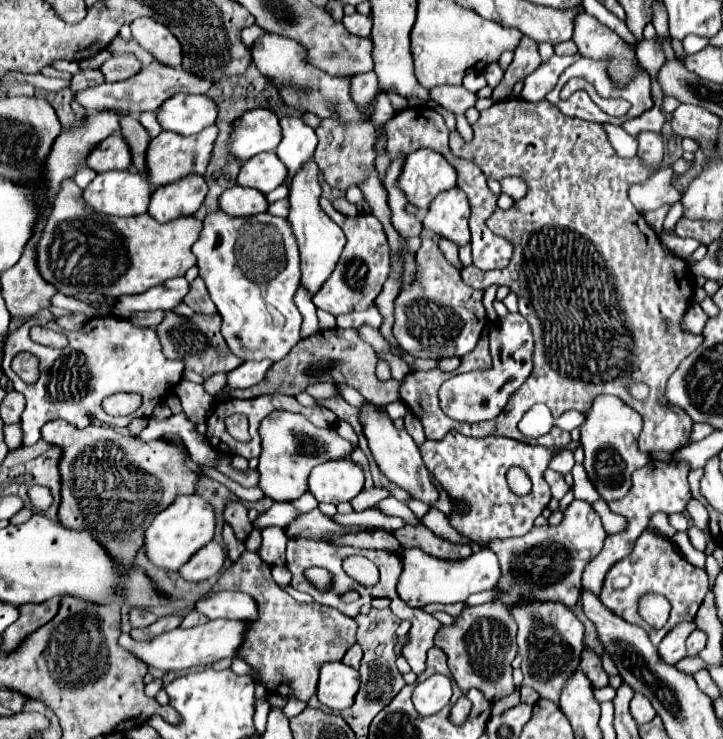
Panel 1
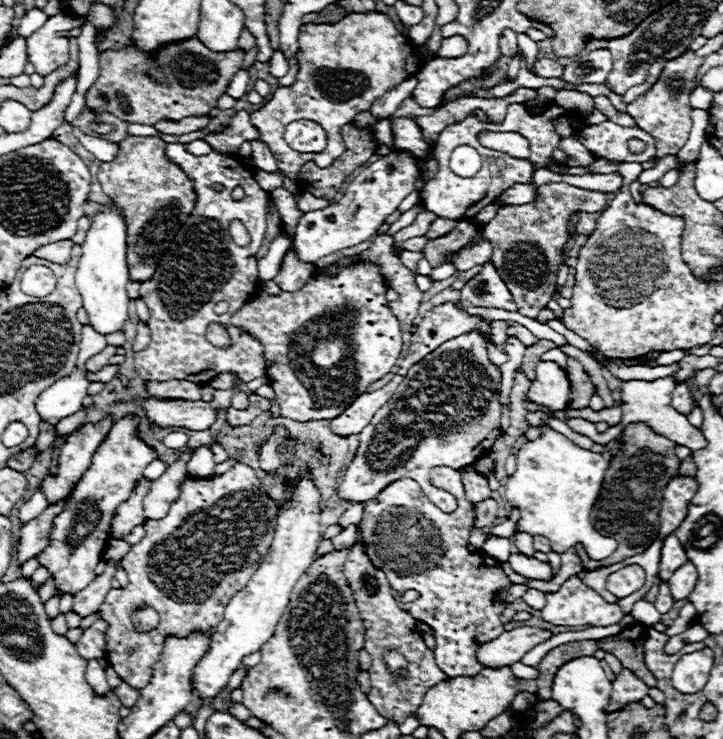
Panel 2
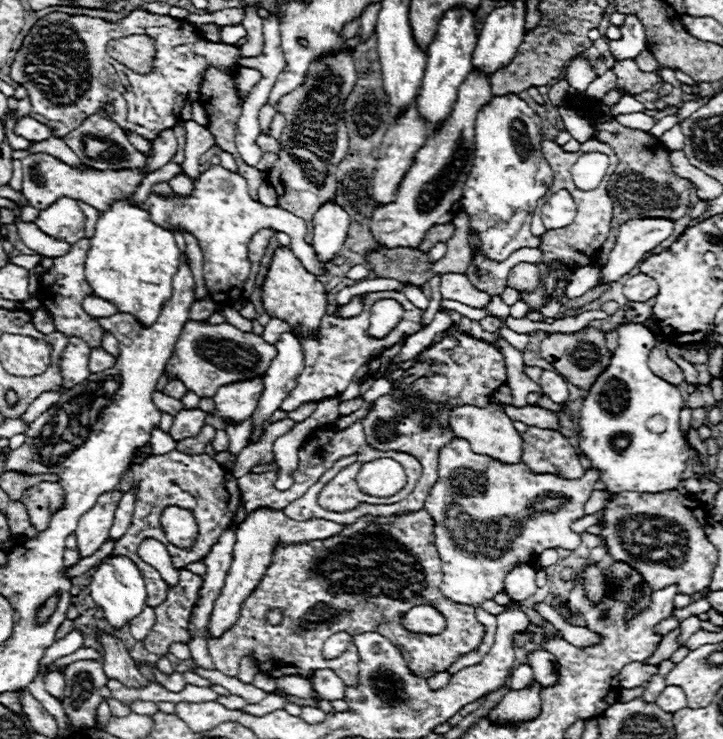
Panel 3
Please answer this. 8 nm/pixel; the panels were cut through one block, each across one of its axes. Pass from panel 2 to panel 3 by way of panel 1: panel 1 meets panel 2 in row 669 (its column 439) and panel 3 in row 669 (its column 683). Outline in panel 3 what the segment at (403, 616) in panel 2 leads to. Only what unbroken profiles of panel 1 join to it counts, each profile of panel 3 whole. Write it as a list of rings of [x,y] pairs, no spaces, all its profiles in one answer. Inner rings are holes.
[[[410,512],[404,518],[358,518],[354,524],[344,524],[344,528],[326,540],[312,540],[304,544],[278,544],[272,554],[272,562],[266,568],[264,576],[260,578],[258,586],[252,594],[242,602],[240,616],[236,624],[224,632],[220,638],[212,638],[208,632],[208,654],[212,656],[214,664],[224,674],[236,674],[236,656],[238,660],[243,656],[254,656],[256,666],[260,672],[280,678],[280,676],[300,676],[310,680],[316,670],[328,668],[336,676],[344,680],[346,686],[358,686],[358,648],[354,644],[334,660],[322,660],[320,650],[324,640],[328,640],[336,632],[348,632],[350,636],[376,632],[392,640],[400,650],[412,674],[420,678],[434,676],[438,672],[446,672],[460,656],[476,648],[484,638],[484,626],[476,620],[476,608],[454,604],[452,600],[444,598],[438,590],[440,584],[440,556],[434,544],[434,522],[428,512]],[[412,606],[434,606],[446,620],[446,628],[442,634],[426,636],[426,634],[412,634],[404,630],[400,624],[402,614],[406,614]],[[268,610],[280,610],[282,620],[278,626],[272,626],[266,620]]]

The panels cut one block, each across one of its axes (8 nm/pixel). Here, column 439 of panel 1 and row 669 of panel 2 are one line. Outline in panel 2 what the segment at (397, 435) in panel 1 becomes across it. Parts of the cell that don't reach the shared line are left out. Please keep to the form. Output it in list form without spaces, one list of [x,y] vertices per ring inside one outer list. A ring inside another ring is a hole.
[[[530,626],[514,628],[510,632],[500,634],[494,640],[482,644],[476,652],[476,660],[484,668],[492,668],[492,670],[504,668],[504,666],[518,662],[530,648],[548,640],[550,636],[552,636],[552,632],[540,630],[540,628],[530,628]]]

